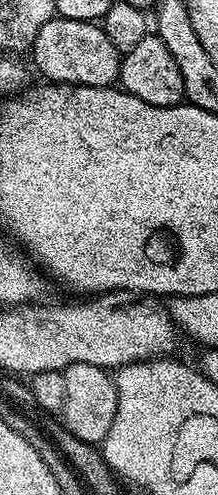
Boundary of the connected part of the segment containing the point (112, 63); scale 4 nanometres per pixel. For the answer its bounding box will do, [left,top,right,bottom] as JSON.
[31,17,122,87]

